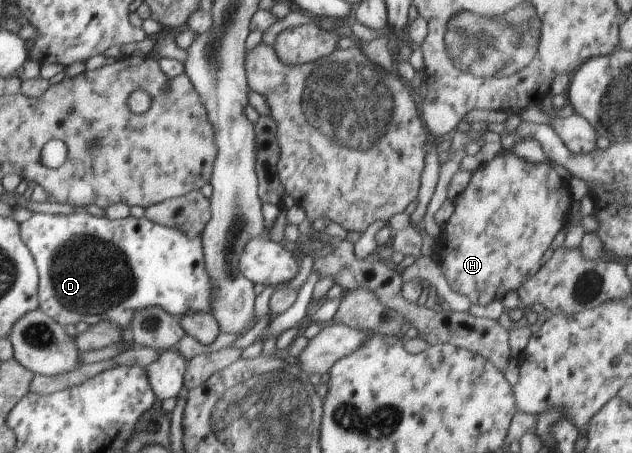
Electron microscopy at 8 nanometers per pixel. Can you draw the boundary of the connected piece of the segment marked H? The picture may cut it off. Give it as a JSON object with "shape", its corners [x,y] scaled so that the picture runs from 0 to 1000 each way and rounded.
{"shape":[[[790,338],[780,353],[767,358],[748,377],[745,400],[739,408],[739,415],[718,442],[720,464],[710,486],[698,497],[698,514],[687,528],[688,550],[685,550],[682,567],[687,574],[693,574],[695,594],[701,598],[704,616],[707,616],[707,625],[710,625],[717,642],[736,651],[748,673],[774,673],[780,664],[793,662],[802,647],[818,642],[831,620],[837,620],[856,594],[859,563],[872,545],[878,519],[884,514],[900,483],[899,475],[905,448],[907,439],[899,404],[881,386],[872,360],[869,364],[866,360],[843,360],[812,338]]]}

